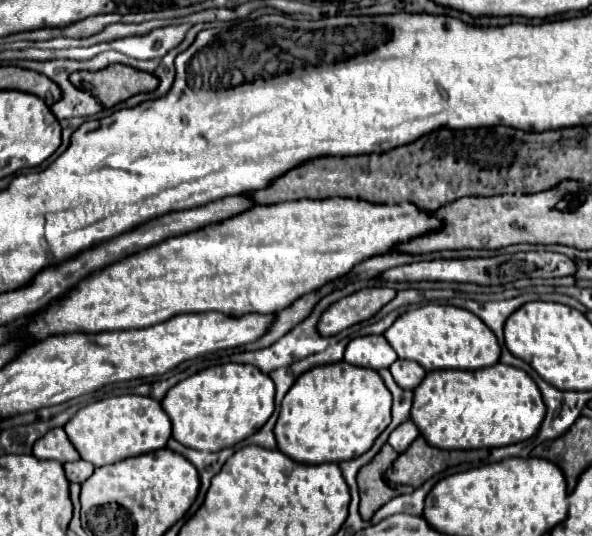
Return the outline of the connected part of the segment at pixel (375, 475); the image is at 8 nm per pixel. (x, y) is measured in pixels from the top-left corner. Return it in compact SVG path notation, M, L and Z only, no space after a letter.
M388 444L358 472L358 490L360 490L360 516L362 520L370 520L372 514L390 502L394 496L410 494L412 486L392 486L384 482L384 472L396 460L396 450Z

